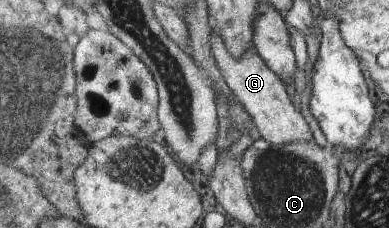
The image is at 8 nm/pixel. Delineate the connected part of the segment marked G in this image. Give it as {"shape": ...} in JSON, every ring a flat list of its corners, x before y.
{"shape":[[213,25,210,26,210,30,213,55,217,60,217,66,224,75,232,94,253,116,260,136,275,145,285,145,294,141,313,141,310,126,308,126,306,118,294,108,294,104,286,92,283,78,276,74,254,50,248,48,241,57,234,56,229,52,223,36,216,33]]}

